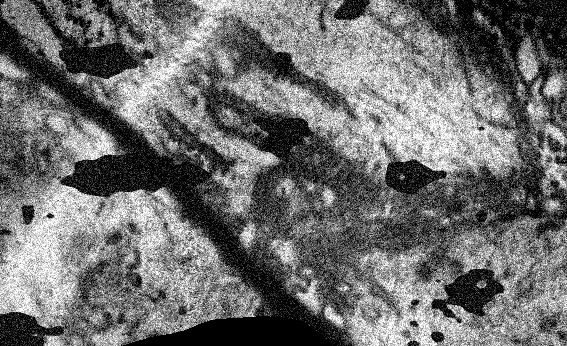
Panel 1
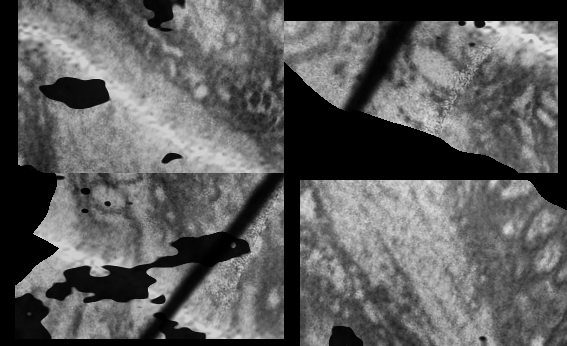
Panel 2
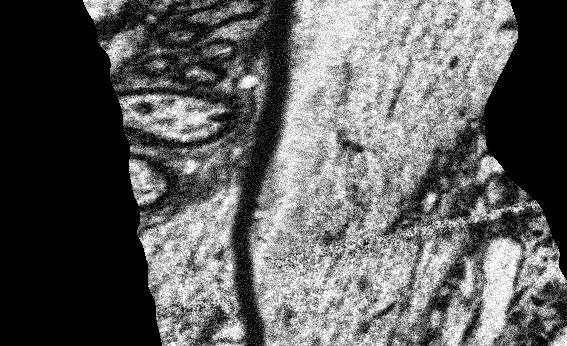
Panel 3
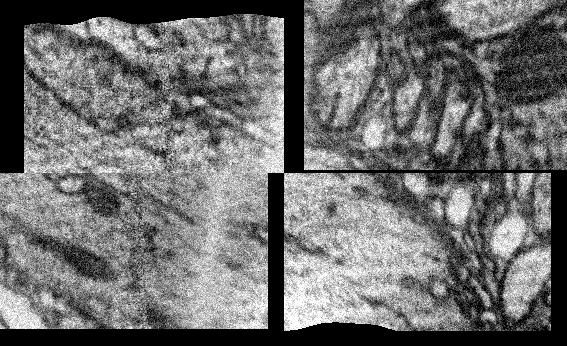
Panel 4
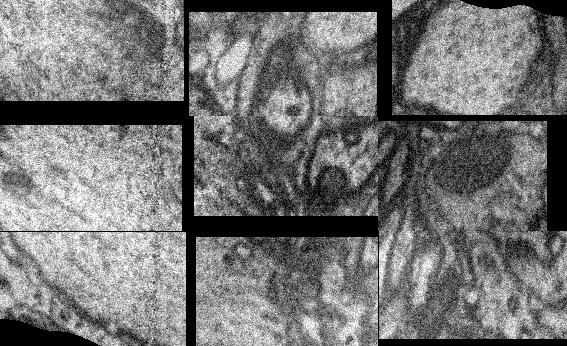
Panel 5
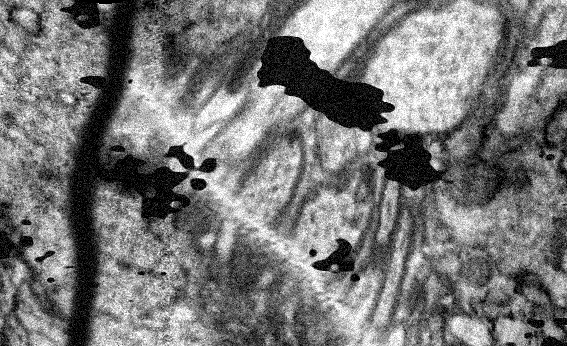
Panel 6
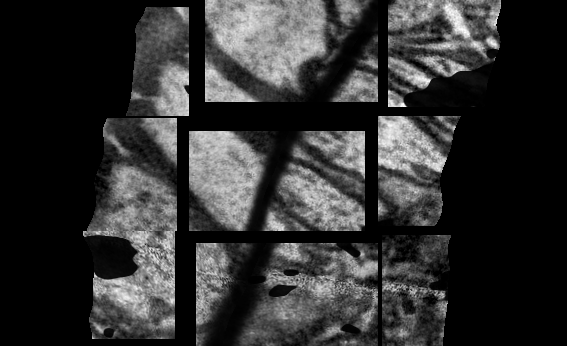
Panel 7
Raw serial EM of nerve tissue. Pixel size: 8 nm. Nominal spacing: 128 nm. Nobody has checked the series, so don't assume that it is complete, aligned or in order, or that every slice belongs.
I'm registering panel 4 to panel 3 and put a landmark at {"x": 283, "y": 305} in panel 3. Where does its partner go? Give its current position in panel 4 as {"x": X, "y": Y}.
{"x": 122, "y": 154}

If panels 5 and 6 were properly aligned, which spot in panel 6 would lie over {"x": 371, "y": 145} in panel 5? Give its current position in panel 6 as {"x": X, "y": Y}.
{"x": 361, "y": 165}

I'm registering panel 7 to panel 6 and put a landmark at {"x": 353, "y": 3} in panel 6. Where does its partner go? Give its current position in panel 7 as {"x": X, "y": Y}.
{"x": 155, "y": 65}

